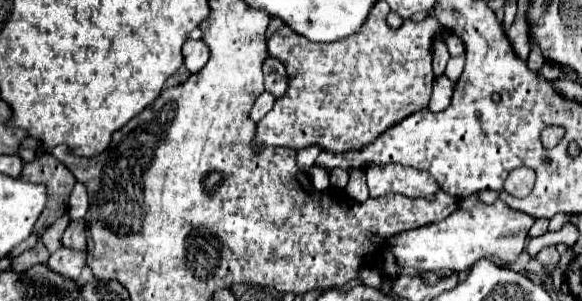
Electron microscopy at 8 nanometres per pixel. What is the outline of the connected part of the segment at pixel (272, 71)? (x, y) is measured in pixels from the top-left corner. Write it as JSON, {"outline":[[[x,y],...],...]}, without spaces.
{"outline":[[[268,58],[264,62],[264,78],[266,78],[268,92],[272,92],[276,98],[284,96],[288,88],[288,74],[286,74],[286,66],[280,60]]]}

